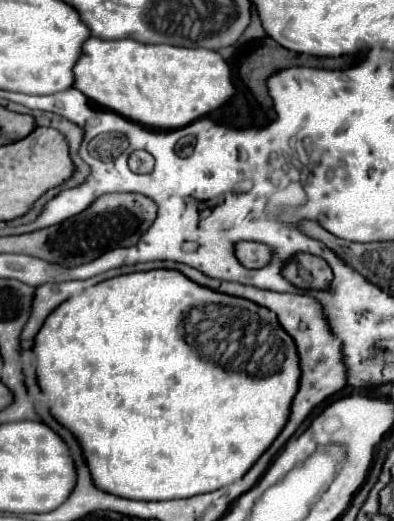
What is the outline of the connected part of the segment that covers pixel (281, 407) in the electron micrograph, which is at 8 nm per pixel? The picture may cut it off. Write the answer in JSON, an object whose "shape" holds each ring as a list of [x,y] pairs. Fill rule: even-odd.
{"shape":[[[153,269],[145,273],[113,277],[61,303],[45,319],[41,331],[35,337],[35,367],[37,367],[41,391],[47,403],[51,405],[53,417],[79,439],[81,447],[85,449],[87,463],[89,469],[93,471],[91,475],[93,481],[97,481],[97,487],[125,499],[141,499],[141,501],[195,497],[201,493],[217,491],[225,485],[231,485],[233,481],[239,481],[283,431],[301,377],[299,355],[293,337],[281,327],[277,315],[271,309],[235,295],[225,295],[213,289],[205,289],[203,285],[199,287],[195,281],[189,281],[189,277],[173,269]]]}

